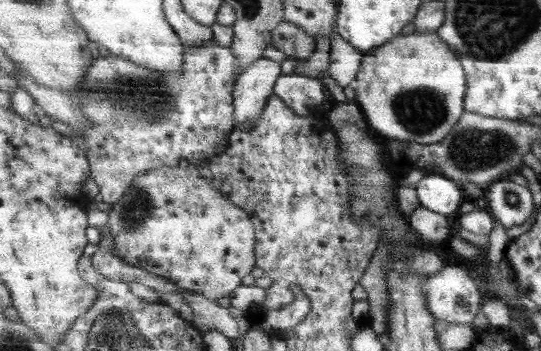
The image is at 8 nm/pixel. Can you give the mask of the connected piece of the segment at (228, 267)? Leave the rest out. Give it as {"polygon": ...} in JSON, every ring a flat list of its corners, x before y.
{"polygon":[[188,165,187,169,154,169,148,171,146,175,138,175,134,179,133,184,125,191,125,194,111,207,109,211,109,228,113,237,113,252,126,260,131,266,138,266,150,273,165,277,172,280,176,285,183,287,185,290,194,291,211,300,222,299,222,297,229,297,237,287,242,285,242,279,248,273,255,273,257,271,257,229,254,225,253,219,247,211,238,207,233,201,228,199,224,193,218,191,212,182,202,177,202,165]]}

